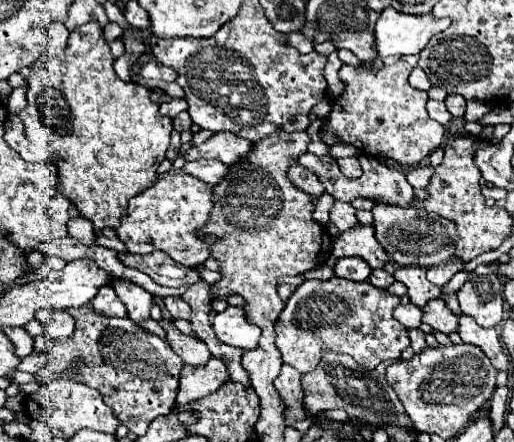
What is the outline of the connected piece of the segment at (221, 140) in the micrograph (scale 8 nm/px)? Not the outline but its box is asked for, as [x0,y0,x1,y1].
[182,132,252,166]

